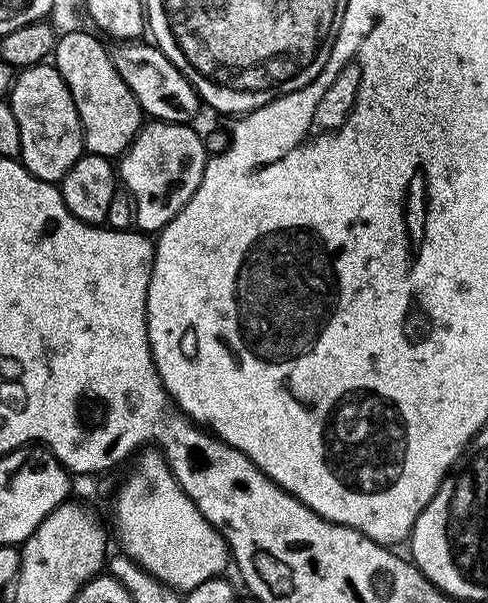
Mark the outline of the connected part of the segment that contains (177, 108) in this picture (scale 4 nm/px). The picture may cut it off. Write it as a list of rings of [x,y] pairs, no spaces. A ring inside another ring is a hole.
[[[125,40],[112,47],[111,55],[115,69],[123,78],[123,83],[134,94],[135,100],[141,107],[142,113],[152,119],[164,122],[178,123],[187,110],[199,106],[197,91],[192,84],[167,60],[164,52],[157,49],[156,45],[144,46],[141,40]]]

